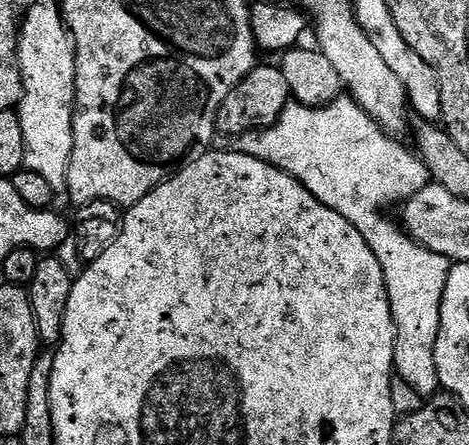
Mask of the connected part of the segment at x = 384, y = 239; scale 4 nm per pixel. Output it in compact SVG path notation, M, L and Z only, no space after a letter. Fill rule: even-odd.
M340 95L329 105L301 105L288 103L285 111L267 129L254 129L252 133L242 133L236 137L220 136L217 141L220 150L229 153L248 153L250 157L260 157L278 169L284 169L293 179L297 179L325 207L337 211L369 243L373 255L381 263L385 287L389 295L389 307L395 320L395 368L394 372L419 396L430 399L440 392L437 375L437 335L441 327L441 303L445 295L445 283L449 279L452 262L446 257L429 251L408 235L407 230L395 225L382 213L390 205L398 206L417 191L429 184L429 174L423 160L410 148L402 145L402 140L384 131L356 101L350 96Z

